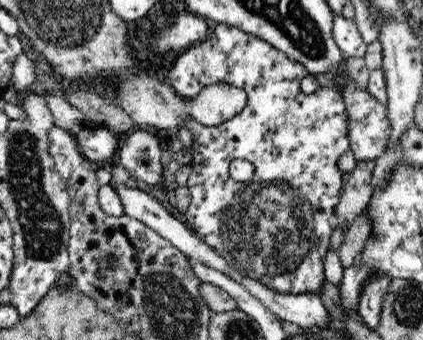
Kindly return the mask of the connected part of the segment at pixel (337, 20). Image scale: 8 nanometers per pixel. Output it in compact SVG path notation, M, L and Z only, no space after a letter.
M335 16L333 19L332 35L344 56L364 57L367 45L362 40L356 23L351 19Z

